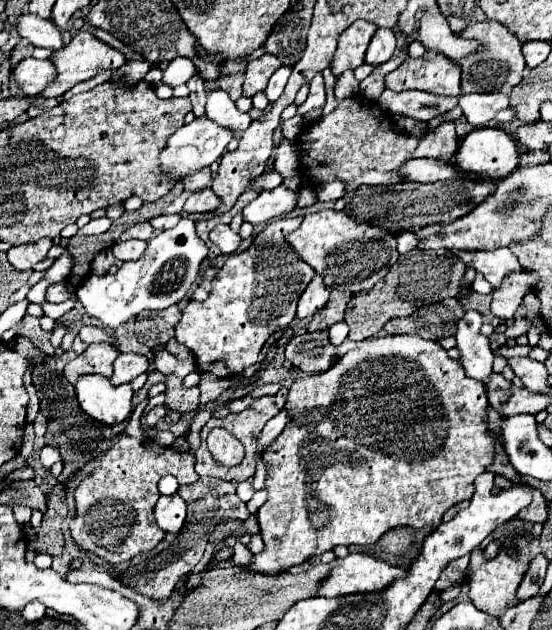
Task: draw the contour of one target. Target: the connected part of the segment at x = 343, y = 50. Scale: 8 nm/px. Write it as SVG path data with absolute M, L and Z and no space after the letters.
M356 20L350 28L346 28L338 40L336 54L330 62L330 70L334 76L340 76L346 70L354 70L364 64L364 52L378 28L368 20Z

